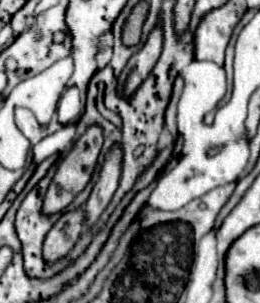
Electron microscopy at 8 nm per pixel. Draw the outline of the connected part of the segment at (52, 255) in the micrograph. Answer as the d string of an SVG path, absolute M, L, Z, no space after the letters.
M81 210L65 212L57 224L49 230L45 244L43 244L43 258L47 264L53 264L61 258L65 258L75 242L81 236Z

